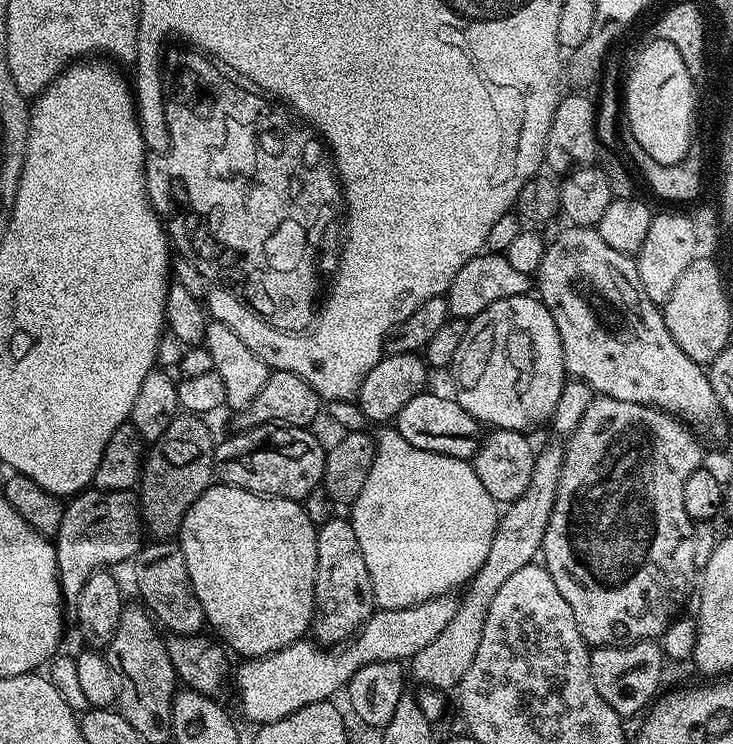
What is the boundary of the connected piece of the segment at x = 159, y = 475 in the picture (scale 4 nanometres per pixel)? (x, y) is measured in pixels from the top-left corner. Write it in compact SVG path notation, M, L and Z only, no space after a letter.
M177 414L165 432L147 449L138 485L138 511L142 528L152 538L172 538L179 533L185 514L214 480L214 439L203 415Z

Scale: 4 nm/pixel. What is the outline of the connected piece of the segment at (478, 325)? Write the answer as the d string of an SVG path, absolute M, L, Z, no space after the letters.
M532 294L502 298L486 306L482 314L467 321L450 372L456 375L456 380L460 383L454 391L454 399L462 406L462 410L479 420L481 425L493 424L491 427L496 430L523 433L539 424L547 425L566 383L564 351L552 311L545 306L543 300Z

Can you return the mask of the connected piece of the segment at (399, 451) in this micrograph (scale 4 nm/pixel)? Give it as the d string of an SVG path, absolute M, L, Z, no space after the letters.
M389 431L388 460L378 458L374 461L355 504L350 508L354 538L358 538L377 605L415 608L423 605L423 600L444 596L451 588L465 585L480 568L496 533L498 501L488 493L488 485L481 473L470 465L468 460L418 450L418 446L410 446L402 434Z

